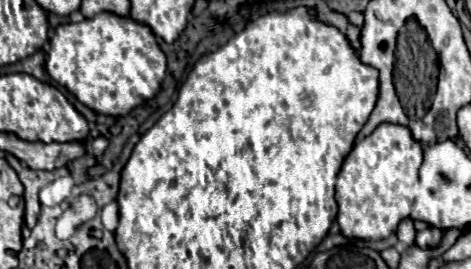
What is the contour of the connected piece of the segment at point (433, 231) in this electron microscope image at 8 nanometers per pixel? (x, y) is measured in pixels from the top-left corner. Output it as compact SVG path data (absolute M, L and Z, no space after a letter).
M428 227L416 235L416 245L418 247L428 247L428 249L438 249L444 239L444 229L438 227Z

